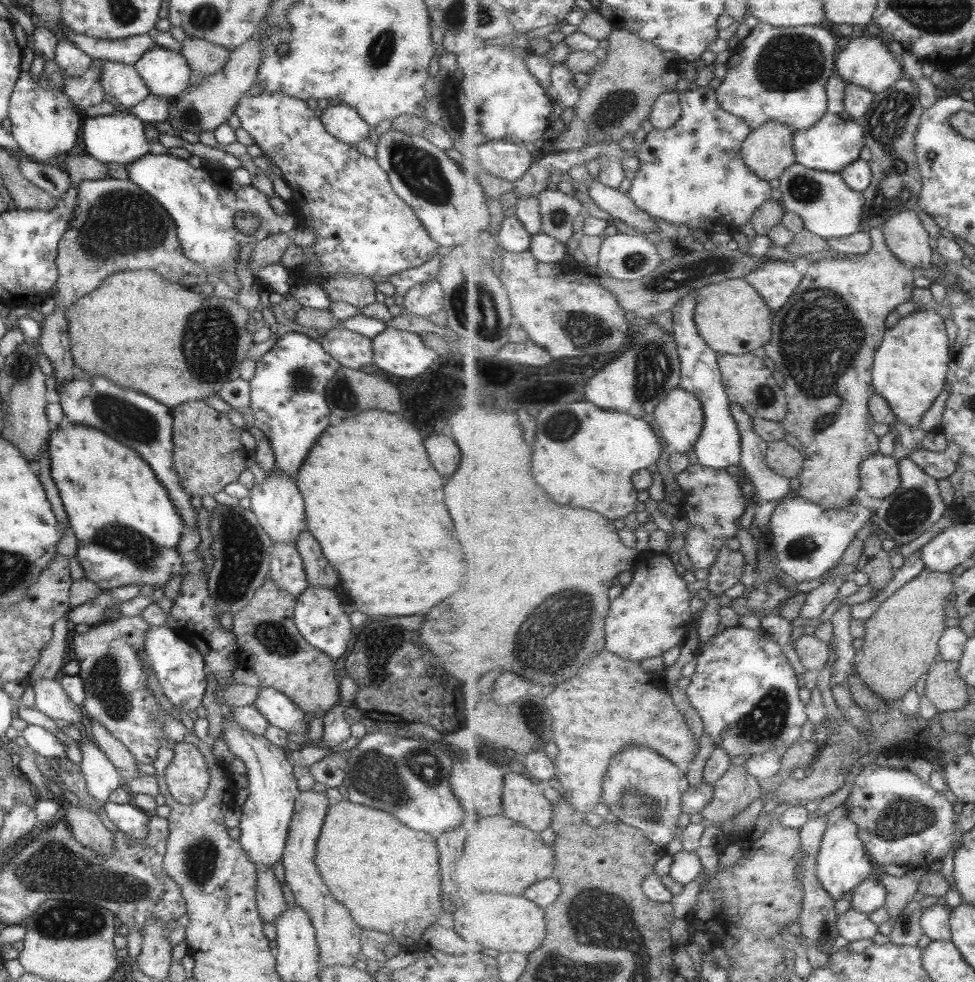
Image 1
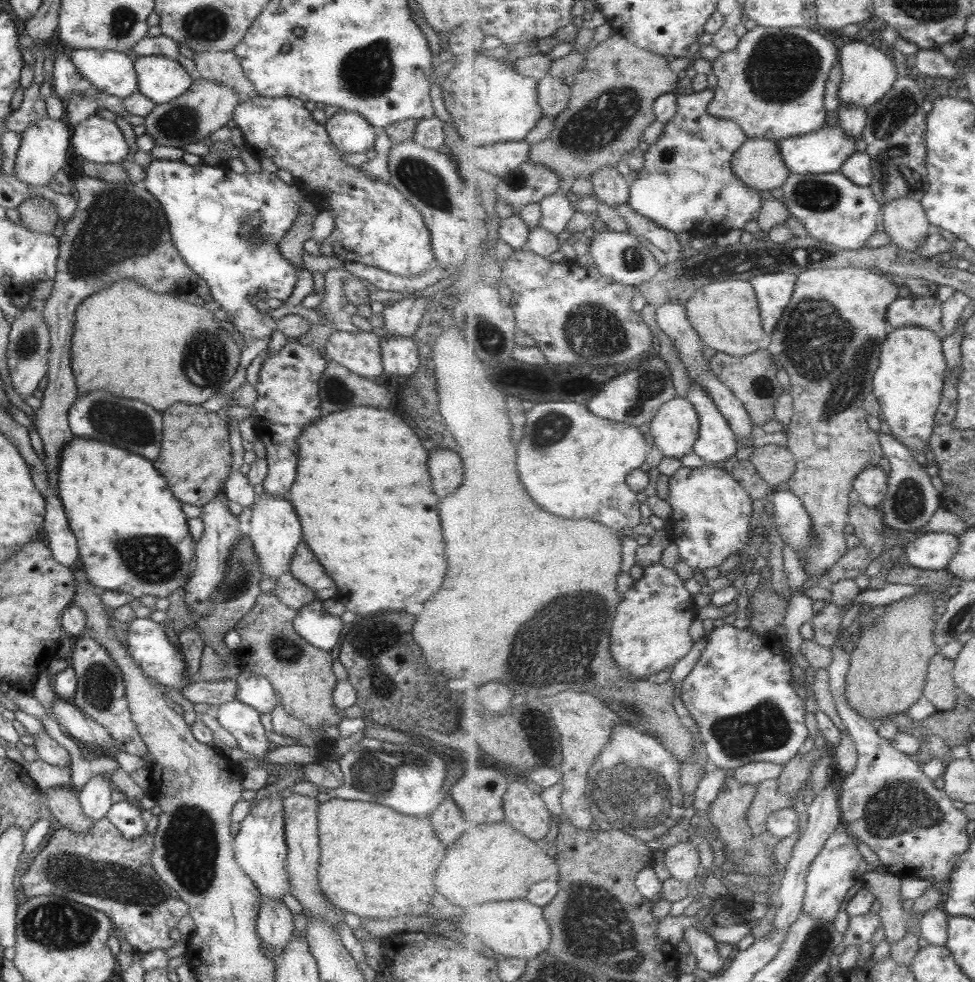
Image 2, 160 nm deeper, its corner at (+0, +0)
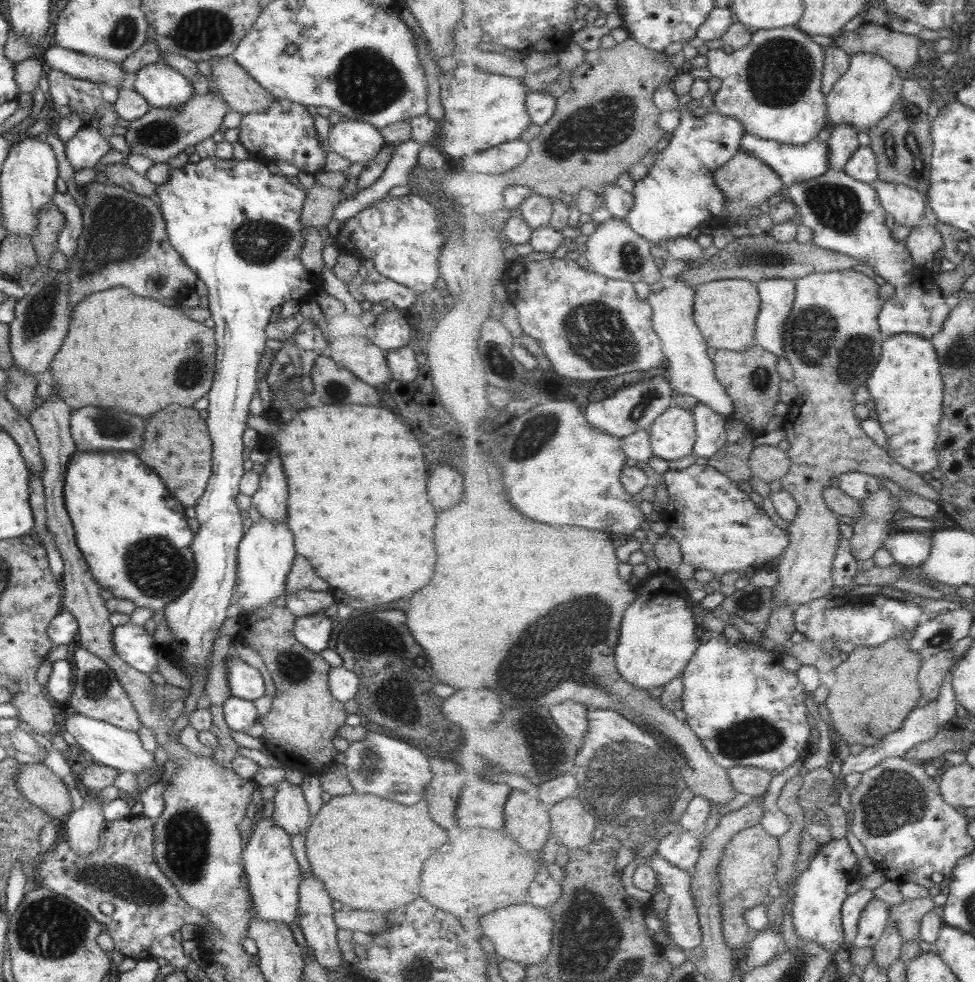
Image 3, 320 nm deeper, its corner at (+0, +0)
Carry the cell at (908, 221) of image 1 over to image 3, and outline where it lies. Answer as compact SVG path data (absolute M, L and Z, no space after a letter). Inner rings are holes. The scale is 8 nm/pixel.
M881 179L874 180L871 184L880 196L881 205L895 220L895 224L913 230L925 223L923 214L928 204L925 204L920 190Z

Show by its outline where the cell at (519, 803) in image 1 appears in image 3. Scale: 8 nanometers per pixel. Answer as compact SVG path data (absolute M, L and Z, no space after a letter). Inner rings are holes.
M514 789L504 810L505 829L525 850L541 850L552 832L549 807L535 792Z

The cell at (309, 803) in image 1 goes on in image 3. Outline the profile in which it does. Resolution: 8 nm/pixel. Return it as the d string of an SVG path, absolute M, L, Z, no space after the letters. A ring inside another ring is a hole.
M284 779L274 784L274 788L272 821L275 826L282 828L289 836L299 831L304 836L311 820L300 786Z

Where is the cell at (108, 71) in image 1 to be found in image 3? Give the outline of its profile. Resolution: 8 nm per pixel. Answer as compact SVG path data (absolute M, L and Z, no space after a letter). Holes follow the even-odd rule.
M54 45L41 56L51 71L61 71L73 79L83 79L102 87L121 86L125 78L121 63L95 59Z

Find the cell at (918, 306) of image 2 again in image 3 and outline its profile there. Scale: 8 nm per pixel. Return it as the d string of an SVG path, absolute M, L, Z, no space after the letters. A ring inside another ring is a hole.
M829 169L823 176L793 184L785 189L783 195L784 198L790 196L791 202L797 206L797 221L813 230L815 244L860 258L878 273L881 281L895 288L878 320L887 338L908 332L932 340L933 335L941 332L952 308L937 284L933 290L929 267L927 270L925 267L923 270L917 268L905 243L892 237L892 229L885 224L888 212L881 205L880 196L872 184L849 176L845 170ZM917 278L919 284L915 284Z

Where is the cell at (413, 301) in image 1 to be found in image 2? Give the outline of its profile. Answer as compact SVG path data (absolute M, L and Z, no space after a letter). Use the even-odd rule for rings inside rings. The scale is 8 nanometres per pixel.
M429 296L401 299L382 310L383 330L387 336L411 337L423 316Z

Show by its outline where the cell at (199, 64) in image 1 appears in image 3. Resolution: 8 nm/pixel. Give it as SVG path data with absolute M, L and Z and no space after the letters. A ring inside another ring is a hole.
M230 57L217 58L210 62L211 78L219 89L220 97L227 103L229 110L234 110L241 115L250 112L265 110L274 100L262 86L259 86L247 73L239 67Z

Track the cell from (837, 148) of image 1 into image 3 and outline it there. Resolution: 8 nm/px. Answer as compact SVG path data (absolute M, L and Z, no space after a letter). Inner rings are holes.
M746 130L740 144L740 150L755 155L765 161L784 181L786 188L797 182L811 180L823 176L830 168L831 152L827 141L811 141L807 144L783 144L777 141L765 140Z

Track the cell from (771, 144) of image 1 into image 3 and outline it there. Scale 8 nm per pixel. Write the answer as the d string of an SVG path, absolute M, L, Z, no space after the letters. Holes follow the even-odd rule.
M740 150L724 167L715 172L715 179L724 195L729 199L730 217L726 226L728 228L731 225L744 225L751 206L765 209L766 201L771 196L775 196L777 192L783 194L786 189L779 174L765 164L764 160L743 150Z

